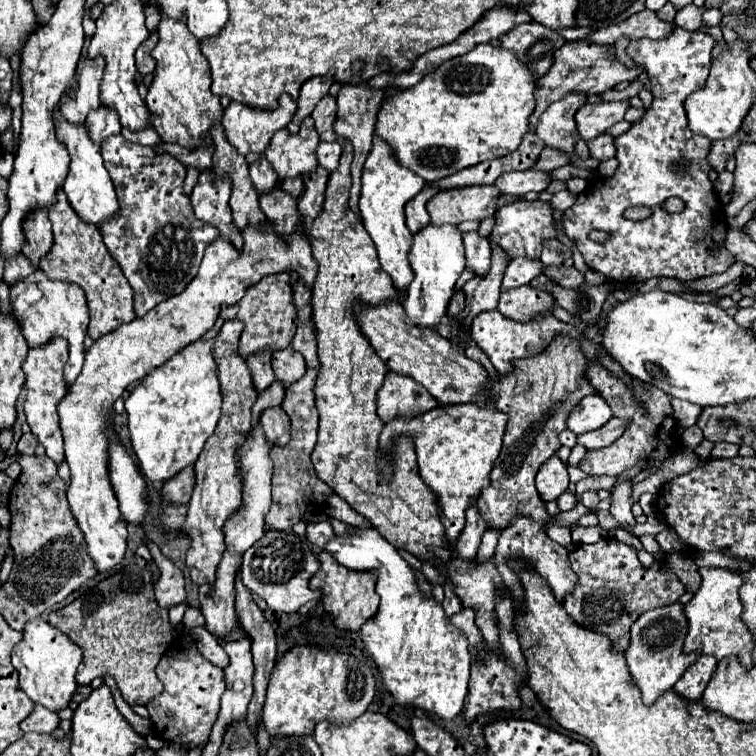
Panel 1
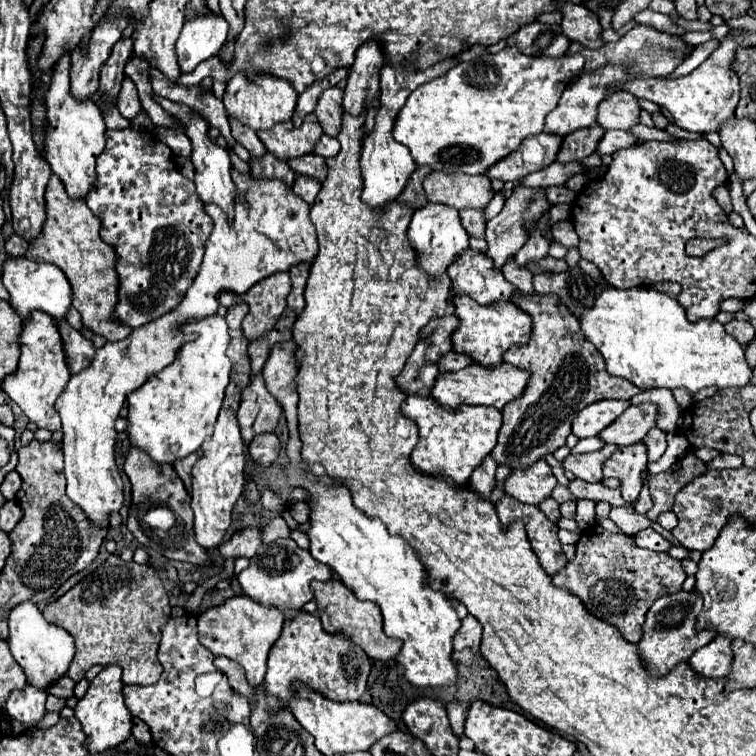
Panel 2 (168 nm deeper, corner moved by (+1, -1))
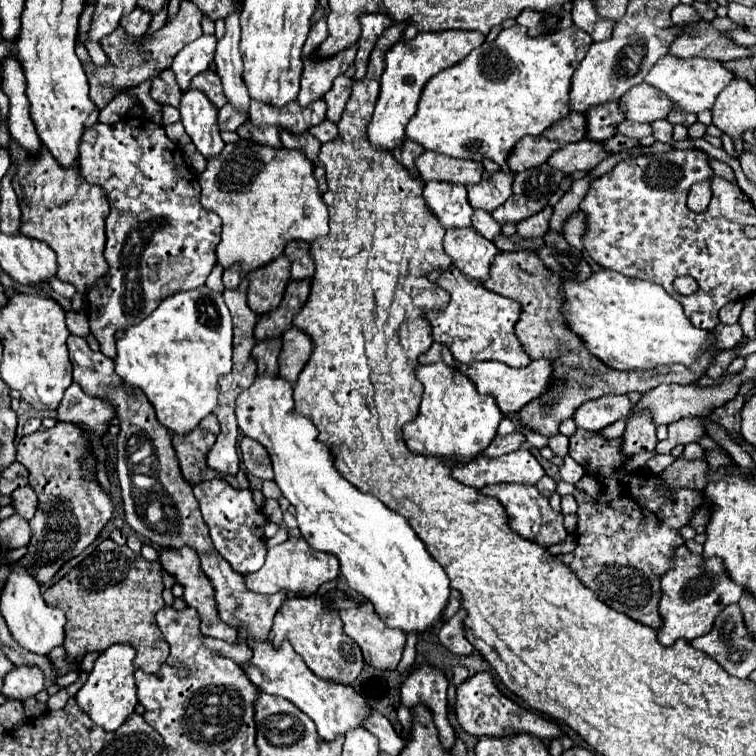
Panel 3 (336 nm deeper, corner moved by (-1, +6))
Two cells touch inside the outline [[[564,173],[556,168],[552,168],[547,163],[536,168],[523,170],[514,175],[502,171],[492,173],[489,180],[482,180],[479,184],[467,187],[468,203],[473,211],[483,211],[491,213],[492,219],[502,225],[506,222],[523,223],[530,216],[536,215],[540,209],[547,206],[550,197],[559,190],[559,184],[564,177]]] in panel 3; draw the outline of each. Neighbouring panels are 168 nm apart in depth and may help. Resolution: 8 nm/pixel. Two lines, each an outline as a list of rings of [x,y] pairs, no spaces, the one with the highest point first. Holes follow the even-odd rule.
[[[547,163],[516,174],[511,196],[491,213],[492,219],[500,225],[506,222],[523,223],[547,206],[550,197],[559,190],[564,175]]]
[[[502,171],[492,173],[489,180],[467,187],[468,203],[473,211],[492,213],[508,200],[512,192],[513,173]]]

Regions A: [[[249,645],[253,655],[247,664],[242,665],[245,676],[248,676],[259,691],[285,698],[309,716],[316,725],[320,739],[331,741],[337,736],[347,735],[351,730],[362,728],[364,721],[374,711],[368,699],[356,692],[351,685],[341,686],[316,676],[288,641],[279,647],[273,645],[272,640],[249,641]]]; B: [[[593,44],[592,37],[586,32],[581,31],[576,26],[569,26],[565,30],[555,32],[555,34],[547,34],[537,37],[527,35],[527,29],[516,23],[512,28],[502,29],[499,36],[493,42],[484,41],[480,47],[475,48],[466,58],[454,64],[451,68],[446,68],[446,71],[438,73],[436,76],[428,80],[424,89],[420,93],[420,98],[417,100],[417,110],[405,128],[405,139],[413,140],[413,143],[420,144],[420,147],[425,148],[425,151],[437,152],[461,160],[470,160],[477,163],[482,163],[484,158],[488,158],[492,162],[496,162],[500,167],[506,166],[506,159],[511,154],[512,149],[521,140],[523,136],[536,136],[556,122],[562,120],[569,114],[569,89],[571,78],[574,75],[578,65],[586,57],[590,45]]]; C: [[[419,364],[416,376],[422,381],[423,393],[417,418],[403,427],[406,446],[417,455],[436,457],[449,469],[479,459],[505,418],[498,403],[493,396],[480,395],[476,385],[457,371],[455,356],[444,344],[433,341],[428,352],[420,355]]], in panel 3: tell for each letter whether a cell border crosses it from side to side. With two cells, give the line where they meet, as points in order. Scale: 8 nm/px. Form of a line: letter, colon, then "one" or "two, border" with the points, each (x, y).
A: one
B: one
C: two, border (420, 365), (443, 362), (455, 368)

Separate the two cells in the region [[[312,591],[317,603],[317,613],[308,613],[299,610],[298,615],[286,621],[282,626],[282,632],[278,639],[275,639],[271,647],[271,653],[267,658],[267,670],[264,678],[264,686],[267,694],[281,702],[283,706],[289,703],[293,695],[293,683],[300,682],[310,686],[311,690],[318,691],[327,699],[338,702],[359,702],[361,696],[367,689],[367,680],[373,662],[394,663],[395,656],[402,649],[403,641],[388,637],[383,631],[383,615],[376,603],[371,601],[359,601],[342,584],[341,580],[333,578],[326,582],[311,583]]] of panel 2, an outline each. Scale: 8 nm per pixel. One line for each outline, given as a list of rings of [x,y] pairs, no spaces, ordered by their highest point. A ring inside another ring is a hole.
[[[333,578],[326,582],[315,581],[311,583],[311,588],[318,606],[317,615],[321,619],[324,630],[345,635],[349,641],[360,647],[363,653],[366,653],[372,663],[376,661],[382,663],[395,662],[395,656],[401,651],[403,641],[385,635],[383,615],[376,603],[359,601],[351,589],[342,584],[341,580]]]
[[[299,610],[297,614],[285,622],[271,647],[263,684],[267,694],[285,706],[293,695],[293,683],[300,682],[332,701],[359,702],[367,689],[372,660],[345,635],[324,630],[317,613]]]

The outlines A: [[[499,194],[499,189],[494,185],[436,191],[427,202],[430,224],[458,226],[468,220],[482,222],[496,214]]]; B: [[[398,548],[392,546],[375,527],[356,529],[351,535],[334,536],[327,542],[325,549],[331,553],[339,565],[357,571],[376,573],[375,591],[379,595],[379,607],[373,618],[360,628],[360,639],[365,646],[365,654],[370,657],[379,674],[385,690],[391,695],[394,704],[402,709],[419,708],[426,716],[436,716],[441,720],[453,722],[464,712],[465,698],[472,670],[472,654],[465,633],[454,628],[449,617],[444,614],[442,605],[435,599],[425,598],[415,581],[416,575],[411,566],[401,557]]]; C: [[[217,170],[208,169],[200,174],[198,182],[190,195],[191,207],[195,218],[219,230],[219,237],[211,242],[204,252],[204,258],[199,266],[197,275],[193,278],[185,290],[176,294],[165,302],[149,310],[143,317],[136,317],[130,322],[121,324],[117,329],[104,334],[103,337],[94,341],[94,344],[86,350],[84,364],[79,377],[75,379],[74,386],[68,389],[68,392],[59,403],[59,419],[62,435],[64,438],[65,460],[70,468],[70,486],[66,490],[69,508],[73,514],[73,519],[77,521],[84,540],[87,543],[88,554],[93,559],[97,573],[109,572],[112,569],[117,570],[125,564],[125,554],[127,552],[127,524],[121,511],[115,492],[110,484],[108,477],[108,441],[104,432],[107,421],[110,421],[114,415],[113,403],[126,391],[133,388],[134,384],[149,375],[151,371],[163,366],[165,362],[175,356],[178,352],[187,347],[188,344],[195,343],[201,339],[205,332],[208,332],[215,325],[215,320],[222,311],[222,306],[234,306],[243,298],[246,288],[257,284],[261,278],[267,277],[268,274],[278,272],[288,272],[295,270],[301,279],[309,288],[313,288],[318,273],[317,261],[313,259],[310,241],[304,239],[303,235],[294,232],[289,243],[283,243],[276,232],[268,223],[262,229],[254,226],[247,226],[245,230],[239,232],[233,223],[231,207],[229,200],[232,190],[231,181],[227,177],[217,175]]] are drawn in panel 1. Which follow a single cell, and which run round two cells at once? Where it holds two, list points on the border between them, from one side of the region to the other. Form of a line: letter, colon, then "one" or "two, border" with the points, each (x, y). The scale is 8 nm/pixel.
A: one
B: one
C: two, border (242, 232), (243, 245), (241, 250), (237, 250), (226, 239), (219, 237)

